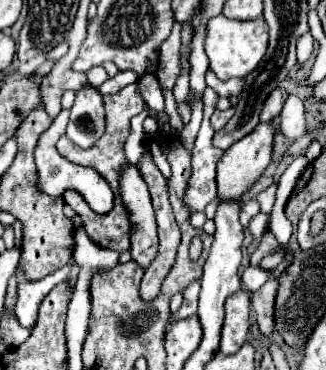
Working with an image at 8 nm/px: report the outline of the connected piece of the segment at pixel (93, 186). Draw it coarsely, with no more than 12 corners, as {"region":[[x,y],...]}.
{"region":[[60,111],[34,149],[38,187],[62,197],[78,191],[96,213],[114,205],[112,191],[90,169],[64,159],[56,141],[68,125]]}

